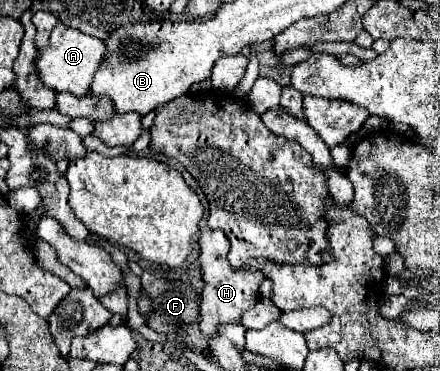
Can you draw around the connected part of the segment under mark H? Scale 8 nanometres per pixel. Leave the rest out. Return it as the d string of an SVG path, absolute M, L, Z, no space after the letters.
M205 231L199 237L199 263L203 269L203 279L205 287L201 291L201 321L199 329L203 337L209 341L209 337L217 335L217 329L225 323L239 323L243 313L247 313L259 299L259 285L263 283L263 273L261 271L237 271L229 265L227 253L229 253L229 239L221 231Z

